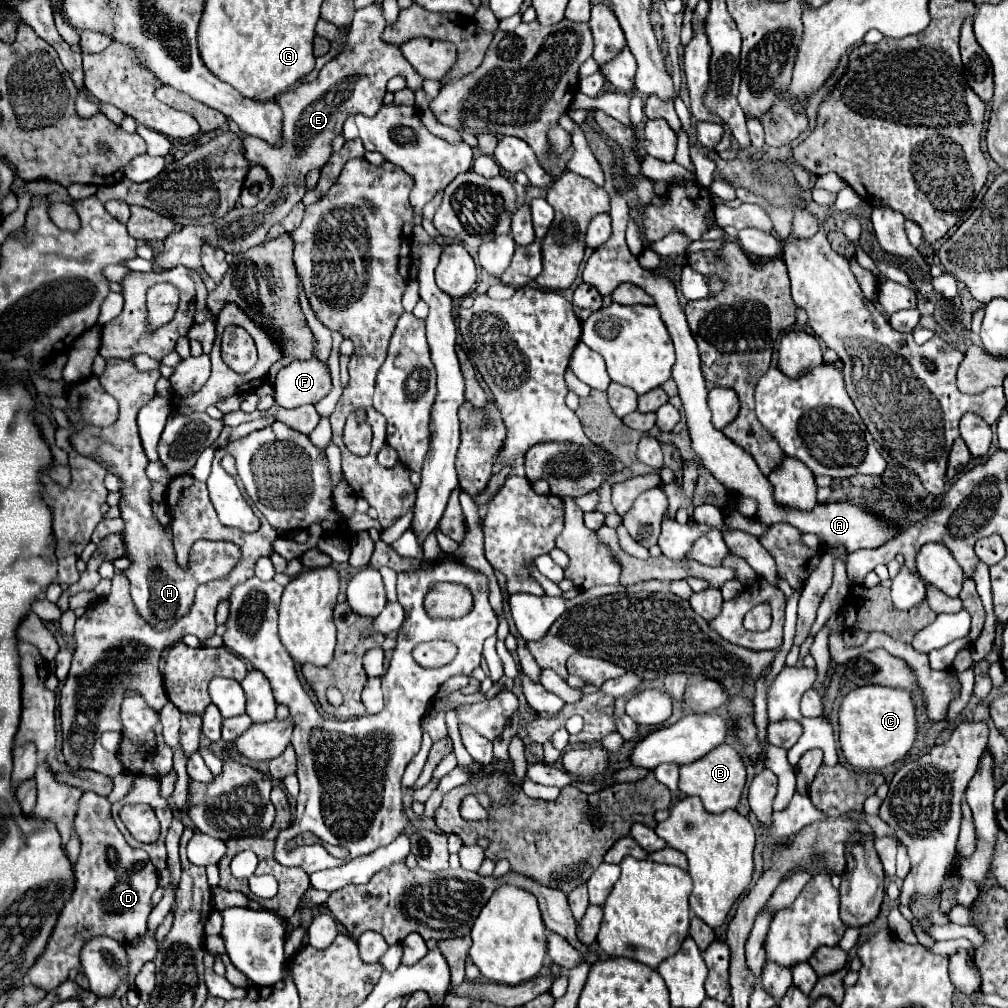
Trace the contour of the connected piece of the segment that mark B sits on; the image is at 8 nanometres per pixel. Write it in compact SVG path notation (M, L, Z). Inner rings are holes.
M720 744L718 748L702 756L702 760L696 760L680 768L680 782L678 782L680 792L684 796L700 796L704 808L714 814L724 812L728 808L736 808L744 786L746 786L746 764L740 758L740 754L728 744Z

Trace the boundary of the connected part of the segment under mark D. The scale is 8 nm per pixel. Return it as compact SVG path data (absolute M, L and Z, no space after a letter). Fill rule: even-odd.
M84 792L76 812L74 830L80 836L82 850L76 860L76 888L72 898L60 912L46 952L30 968L28 978L44 992L56 990L68 980L70 970L80 970L80 952L84 944L96 936L108 936L122 944L130 944L148 932L148 916L152 912L152 894L158 888L158 872L144 850L132 848L110 814L110 800L96 792ZM108 848L118 850L116 864L108 860Z

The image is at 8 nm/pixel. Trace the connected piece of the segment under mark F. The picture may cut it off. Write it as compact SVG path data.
M312 356L312 360L292 360L278 372L274 390L274 400L284 408L316 404L332 390L330 370L318 356Z

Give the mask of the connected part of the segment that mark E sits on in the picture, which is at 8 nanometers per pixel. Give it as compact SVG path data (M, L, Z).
M380 4L366 6L354 14L354 22L348 28L348 32L336 28L334 24L328 24L320 20L316 24L316 34L330 34L328 40L344 40L344 48L336 58L332 58L318 74L318 78L310 84L298 84L284 94L278 96L278 104L284 112L284 138L286 144L280 148L270 146L268 142L260 138L246 136L244 138L244 152L246 158L252 164L262 164L272 176L272 190L270 196L264 198L258 206L254 208L244 208L236 210L238 214L226 214L212 226L184 226L180 232L172 232L164 240L162 252L156 256L156 266L166 270L174 266L186 266L194 268L200 274L204 274L202 262L200 262L200 244L206 240L212 246L222 248L224 252L240 254L250 250L252 246L258 246L264 242L266 232L270 226L278 224L296 202L302 200L306 194L304 188L304 176L308 170L324 166L332 154L332 140L342 132L342 124L348 114L364 114L364 116L374 116L378 108L382 106L384 94L386 94L386 84L392 76L406 76L408 88L416 92L414 88L422 88L422 78L420 74L404 60L402 52L398 46L388 44L382 40L382 32L386 28L386 20L382 14Z

